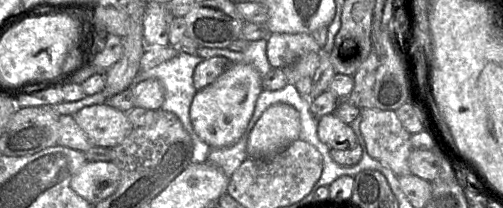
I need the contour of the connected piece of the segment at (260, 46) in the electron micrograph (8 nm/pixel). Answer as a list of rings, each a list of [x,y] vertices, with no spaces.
[[[261,39],[249,42],[246,50],[234,52],[229,49],[199,47],[197,55],[203,59],[224,57],[231,64],[246,63],[254,66],[263,78],[273,67],[270,65],[266,52],[267,40]]]

